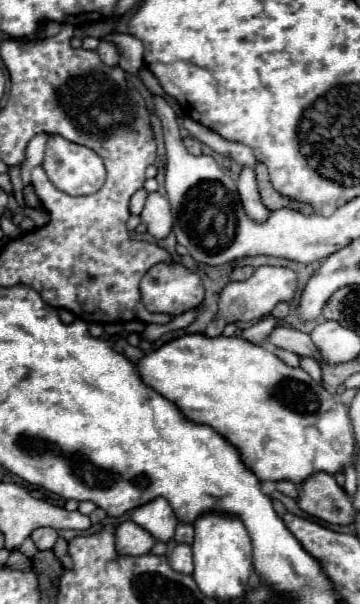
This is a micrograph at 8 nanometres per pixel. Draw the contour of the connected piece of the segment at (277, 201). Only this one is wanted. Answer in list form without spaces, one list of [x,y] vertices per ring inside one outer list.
[[[257,163],[255,165],[255,175],[257,175],[257,185],[259,185],[259,193],[261,193],[261,199],[263,199],[263,205],[269,209],[269,211],[277,211],[277,209],[293,209],[293,211],[299,211],[303,215],[311,215],[313,209],[309,205],[303,205],[303,203],[297,203],[297,201],[291,201],[283,195],[279,195],[271,181],[269,181],[269,175],[267,175],[267,167],[263,163]]]

